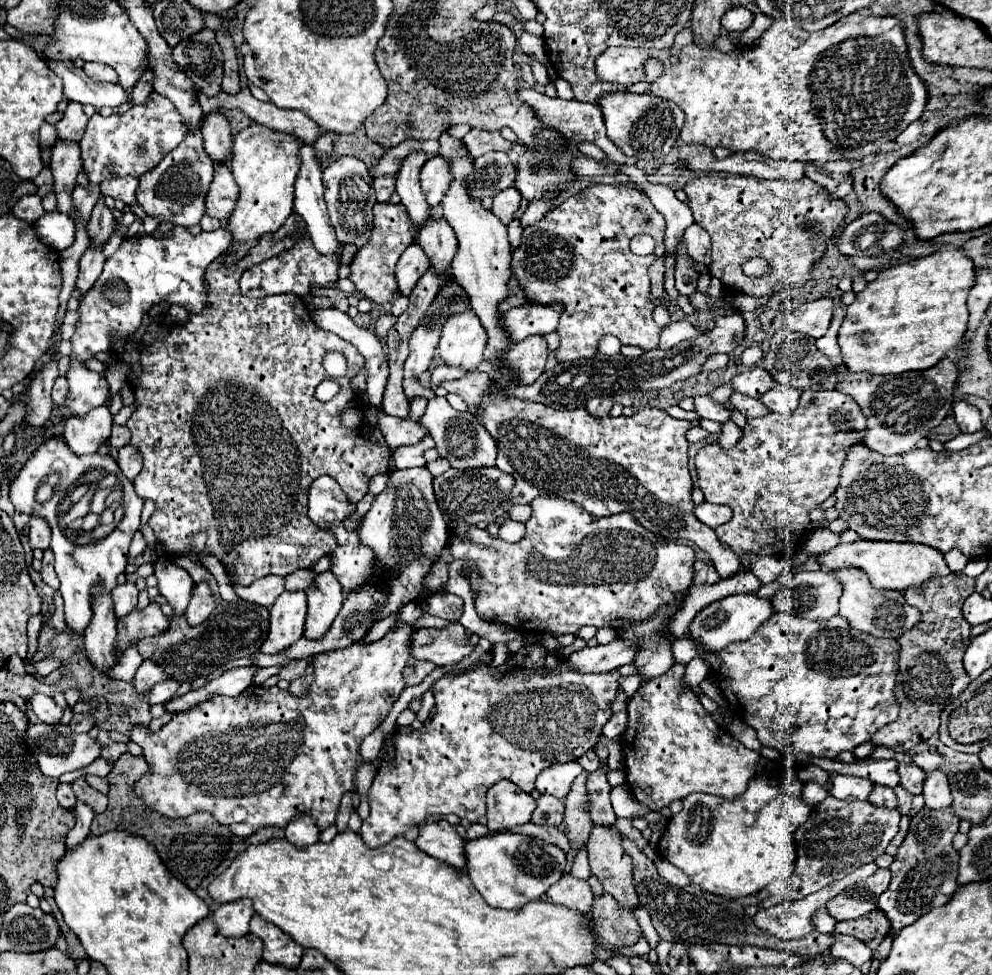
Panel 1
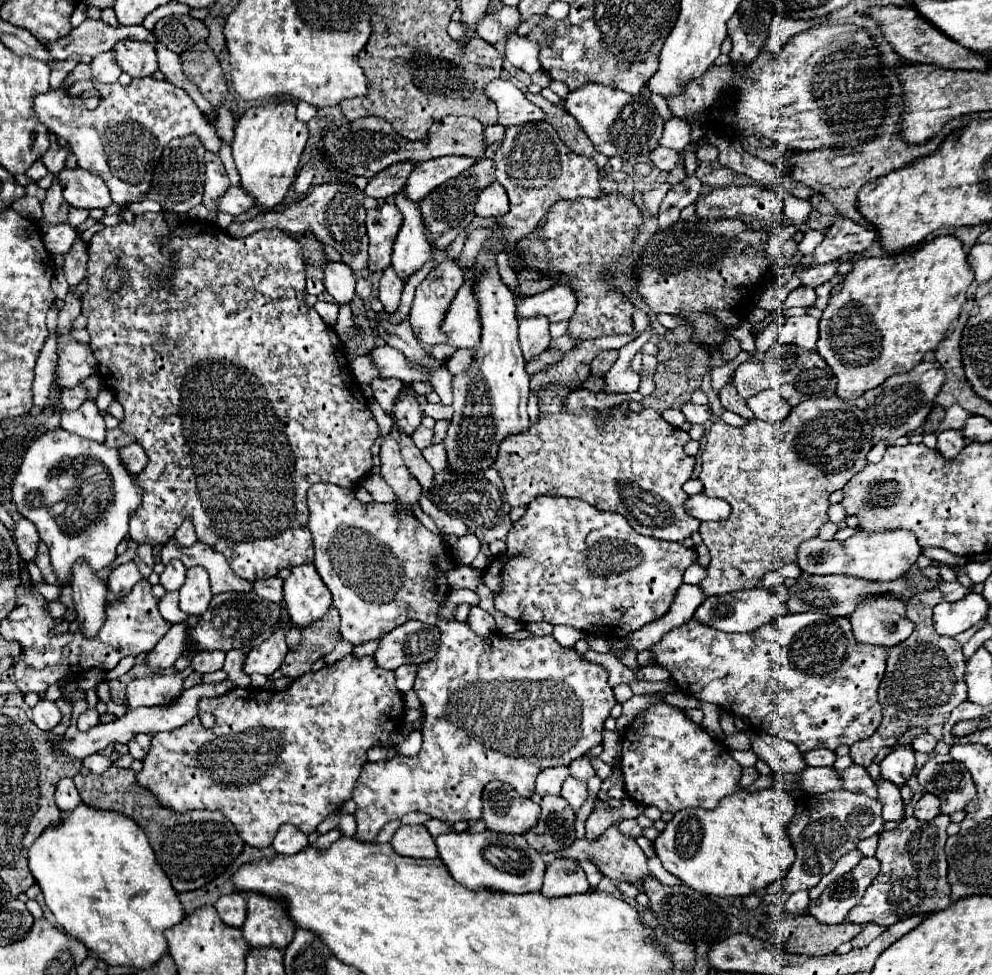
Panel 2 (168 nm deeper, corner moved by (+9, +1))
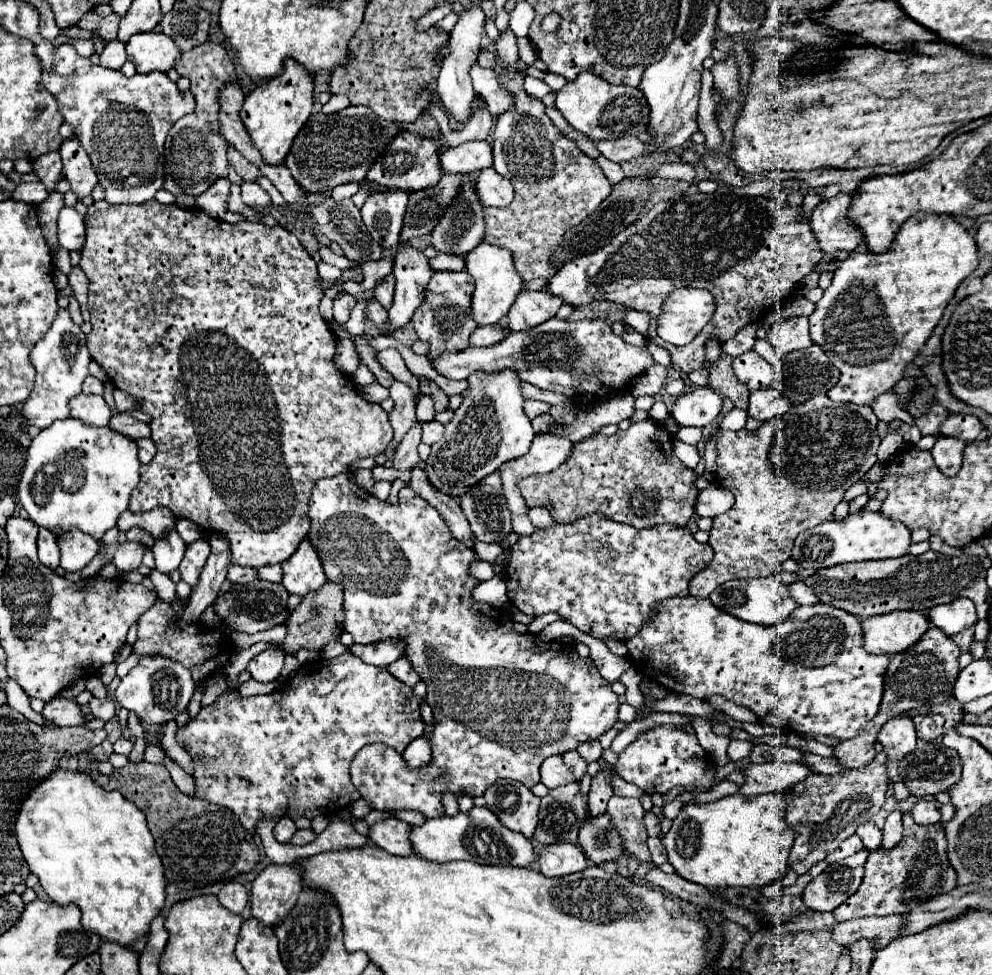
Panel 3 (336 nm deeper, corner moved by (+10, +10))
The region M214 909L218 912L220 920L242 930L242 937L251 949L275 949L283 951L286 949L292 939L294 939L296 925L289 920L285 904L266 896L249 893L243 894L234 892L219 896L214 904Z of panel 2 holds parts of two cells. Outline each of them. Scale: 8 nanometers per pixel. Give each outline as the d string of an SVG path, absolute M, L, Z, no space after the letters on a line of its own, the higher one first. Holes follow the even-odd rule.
M234 892L219 896L214 904L214 909L224 924L241 929L247 915L246 894Z
M257 893L246 897L247 915L241 928L244 941L251 949L285 950L297 929L286 914L285 904Z

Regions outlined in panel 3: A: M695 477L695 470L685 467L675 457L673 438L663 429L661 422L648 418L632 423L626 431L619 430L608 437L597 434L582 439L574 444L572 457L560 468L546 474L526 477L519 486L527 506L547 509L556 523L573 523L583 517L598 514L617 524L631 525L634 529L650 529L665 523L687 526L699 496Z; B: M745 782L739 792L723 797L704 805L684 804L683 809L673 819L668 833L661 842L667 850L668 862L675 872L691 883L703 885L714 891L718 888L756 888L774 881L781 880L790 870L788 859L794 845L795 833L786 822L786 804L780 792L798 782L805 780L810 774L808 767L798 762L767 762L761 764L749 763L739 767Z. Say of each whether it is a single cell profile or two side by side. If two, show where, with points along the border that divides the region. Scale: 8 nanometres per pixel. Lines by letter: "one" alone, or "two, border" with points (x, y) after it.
A: one
B: two, border (739, 792), (747, 795), (775, 791), (779, 793)

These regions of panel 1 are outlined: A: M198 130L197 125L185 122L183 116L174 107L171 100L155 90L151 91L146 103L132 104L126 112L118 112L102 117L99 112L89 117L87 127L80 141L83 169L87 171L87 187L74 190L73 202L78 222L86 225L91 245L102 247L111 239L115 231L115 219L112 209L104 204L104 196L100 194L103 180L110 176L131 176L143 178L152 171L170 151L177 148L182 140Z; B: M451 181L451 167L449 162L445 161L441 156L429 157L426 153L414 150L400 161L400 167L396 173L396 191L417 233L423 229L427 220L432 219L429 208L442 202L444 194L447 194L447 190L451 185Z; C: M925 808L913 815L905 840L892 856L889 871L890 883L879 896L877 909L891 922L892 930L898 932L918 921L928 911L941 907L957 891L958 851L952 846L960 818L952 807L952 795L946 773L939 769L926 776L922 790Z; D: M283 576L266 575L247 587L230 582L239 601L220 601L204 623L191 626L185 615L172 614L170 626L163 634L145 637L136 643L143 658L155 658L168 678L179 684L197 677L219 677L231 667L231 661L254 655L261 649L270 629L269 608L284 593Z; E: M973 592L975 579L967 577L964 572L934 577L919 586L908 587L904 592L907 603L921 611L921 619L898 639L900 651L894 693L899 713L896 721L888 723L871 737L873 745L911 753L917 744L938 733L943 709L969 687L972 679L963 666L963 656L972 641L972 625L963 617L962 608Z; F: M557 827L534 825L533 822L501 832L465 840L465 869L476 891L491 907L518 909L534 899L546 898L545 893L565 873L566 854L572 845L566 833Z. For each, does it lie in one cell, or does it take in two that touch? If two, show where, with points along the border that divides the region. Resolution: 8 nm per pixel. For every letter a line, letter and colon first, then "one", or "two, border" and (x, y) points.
A: two, border (101, 195), (90, 210), (86, 226)
B: two, border (429, 157), (420, 169), (419, 184), (426, 201), (430, 205)
C: two, border (951, 806), (944, 806), (939, 809), (925, 807)
D: two, border (239, 598), (254, 602), (268, 608)
E: one
F: two, border (510, 832), (535, 836), (557, 846), (565, 854)

